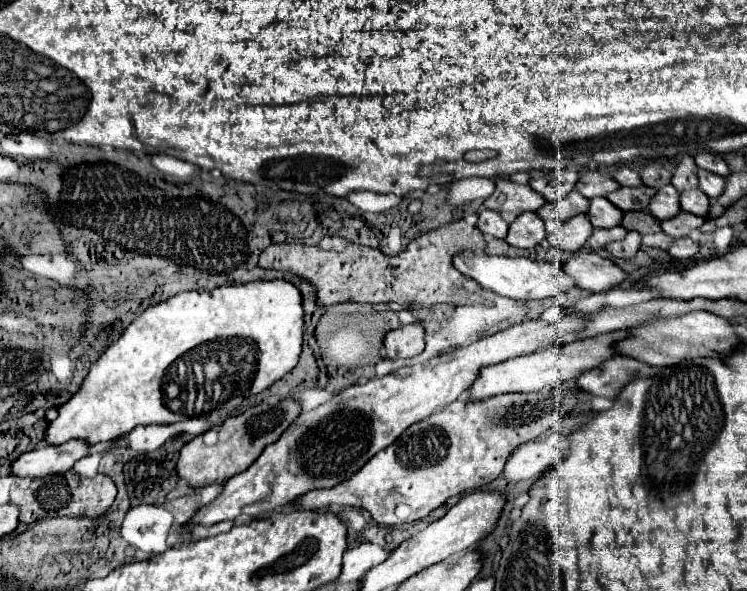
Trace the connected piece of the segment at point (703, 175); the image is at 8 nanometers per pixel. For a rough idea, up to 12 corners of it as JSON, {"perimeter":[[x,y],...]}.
{"perimeter":[[698,170],[698,188],[708,198],[724,192],[726,178]]}

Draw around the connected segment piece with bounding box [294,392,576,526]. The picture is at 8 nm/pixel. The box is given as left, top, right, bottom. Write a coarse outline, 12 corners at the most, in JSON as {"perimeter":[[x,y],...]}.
{"perimeter":[[558,392],[456,400],[352,478],[296,498],[382,524],[502,474],[574,408]]}

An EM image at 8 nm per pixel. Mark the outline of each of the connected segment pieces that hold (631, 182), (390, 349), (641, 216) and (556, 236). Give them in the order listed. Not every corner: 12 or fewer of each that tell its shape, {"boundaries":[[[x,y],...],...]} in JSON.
{"boundaries":[[[628,166],[614,172],[620,186],[640,186],[640,176]],[[420,320],[390,330],[386,356],[410,358],[424,350]],[[646,212],[624,214],[622,226],[640,234],[660,232],[660,220]],[[586,214],[558,224],[548,240],[556,248],[576,252],[594,226]]]}

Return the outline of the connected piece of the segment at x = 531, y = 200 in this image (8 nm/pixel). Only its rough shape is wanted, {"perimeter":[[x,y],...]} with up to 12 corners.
{"perimeter":[[498,178],[484,206],[496,212],[536,212],[546,200],[528,184]]}

